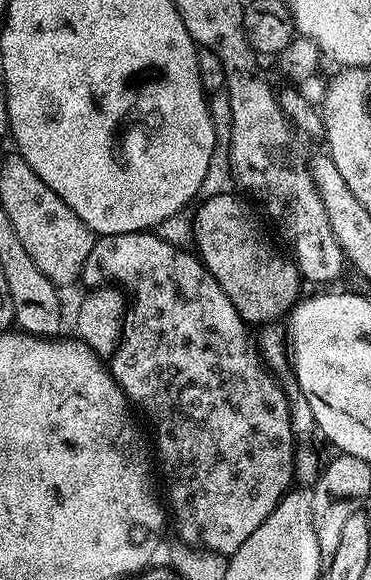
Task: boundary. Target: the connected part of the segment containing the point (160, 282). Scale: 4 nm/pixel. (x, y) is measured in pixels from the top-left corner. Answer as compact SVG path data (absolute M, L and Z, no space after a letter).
M134 231L133 233L121 233L120 235L101 235L98 236L92 242L91 248L89 249L89 257L85 257L85 265L83 266L83 273L81 276L82 282L87 282L91 284L87 285L103 285L110 281L115 285L122 285L131 290L131 295L129 294L129 306L127 308L127 314L123 321L123 337L119 341L119 347L115 350L115 354L110 356L109 359L109 370L111 376L114 377L117 382L119 382L119 387L127 395L128 400L136 408L139 407L144 411L145 414L151 418L151 423L155 426L155 435L159 438L159 447L157 443L157 459L163 462L163 471L167 474L167 491L171 494L171 503L169 499L169 507L175 510L175 519L179 522L179 531L184 540L194 541L196 544L204 545L208 550L216 552L224 557L229 557L237 549L241 549L241 545L245 545L245 537L250 537L254 531L257 530L257 525L261 525L261 521L265 521L265 517L269 517L269 513L273 513L273 509L278 505L279 500L287 494L289 488L292 486L291 475L293 479L293 446L291 447L291 442L293 442L293 436L291 434L291 410L287 404L287 395L284 394L283 388L281 386L280 380L276 378L274 374L265 366L256 348L253 346L253 339L247 336L247 331L249 331L248 324L243 322L242 317L237 313L237 309L233 305L233 301L229 301L229 297L225 297L225 289L221 289L221 285L217 285L217 281L210 273L207 272L206 267L203 266L202 262L194 254L189 255L189 251L181 247L174 247L169 241L165 241L157 233L152 233L151 231Z

